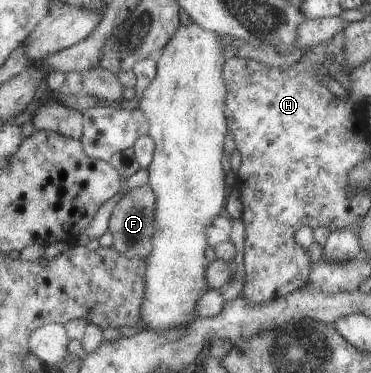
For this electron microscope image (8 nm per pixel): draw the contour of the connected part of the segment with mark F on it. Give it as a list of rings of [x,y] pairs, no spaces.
[[[150,183],[142,187],[133,187],[118,202],[110,219],[110,232],[114,236],[114,246],[130,258],[148,259],[155,249],[155,238],[159,226],[157,224],[158,193]]]

